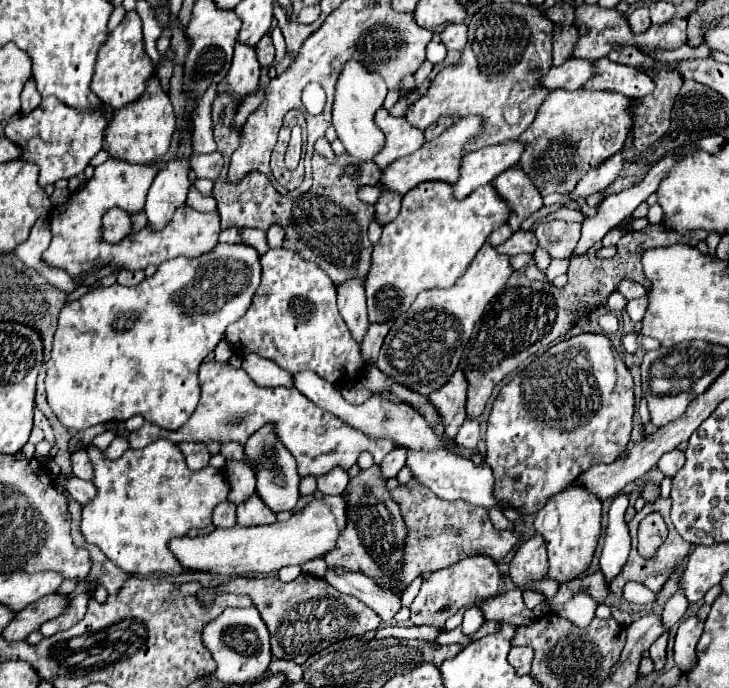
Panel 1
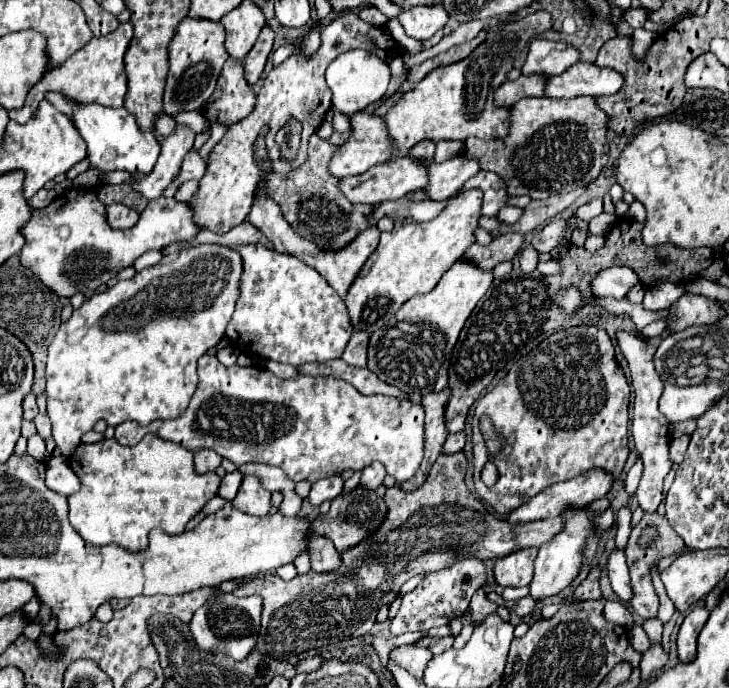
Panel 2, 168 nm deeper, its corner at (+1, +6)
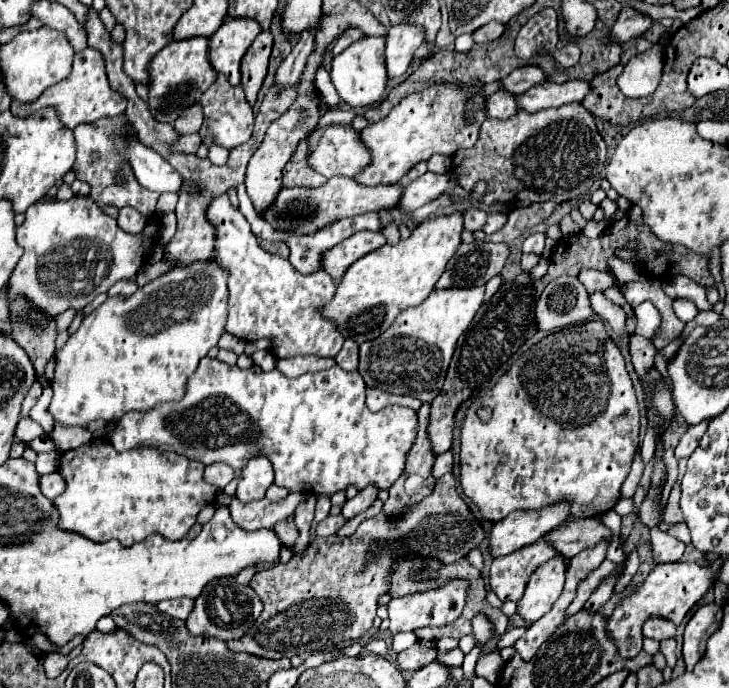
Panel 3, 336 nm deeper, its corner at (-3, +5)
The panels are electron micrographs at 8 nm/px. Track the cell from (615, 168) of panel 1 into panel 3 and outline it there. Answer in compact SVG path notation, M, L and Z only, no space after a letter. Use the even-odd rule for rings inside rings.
M539 202L539 204L531 204L531 206L513 208L509 212L507 224L499 232L495 232L491 236L487 236L485 232L477 232L475 238L477 240L487 240L487 242L511 242L517 236L521 236L523 232L527 232L533 226L547 220L553 214L555 208L557 208L555 202Z

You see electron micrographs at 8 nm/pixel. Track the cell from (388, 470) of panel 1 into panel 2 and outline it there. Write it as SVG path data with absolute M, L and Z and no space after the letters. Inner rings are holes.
M373 463L373 465L369 465L369 467L361 473L359 485L361 485L363 489L373 491L373 489L377 489L377 487L383 483L383 477L385 477L385 469L381 469L381 463Z

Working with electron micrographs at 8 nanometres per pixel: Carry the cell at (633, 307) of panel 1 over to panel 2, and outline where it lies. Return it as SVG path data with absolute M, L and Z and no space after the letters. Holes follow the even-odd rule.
M665 283L665 285L659 285L659 287L647 289L645 299L643 299L643 305L647 309L653 309L653 311L657 311L657 309L669 309L683 293L685 293L683 285Z

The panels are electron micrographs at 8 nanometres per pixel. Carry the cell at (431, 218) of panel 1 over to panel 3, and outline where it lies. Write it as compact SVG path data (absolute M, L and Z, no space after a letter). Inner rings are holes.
M463 212L437 216L421 222L407 240L385 244L349 266L337 284L335 298L325 306L325 316L335 320L339 332L357 344L377 338L393 324L399 312L421 304L433 292L449 258L457 252L463 232Z

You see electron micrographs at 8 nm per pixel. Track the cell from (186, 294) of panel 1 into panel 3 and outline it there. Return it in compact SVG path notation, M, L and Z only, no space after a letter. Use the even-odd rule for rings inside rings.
M215 260L171 268L167 274L147 282L127 298L107 298L89 316L83 316L79 330L73 332L65 346L55 352L55 378L51 382L55 394L49 412L63 426L87 428L93 420L119 422L127 412L149 412L161 402L179 402L185 396L185 386L195 374L199 360L207 356L225 334L227 310L227 274Z

